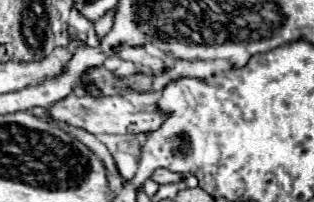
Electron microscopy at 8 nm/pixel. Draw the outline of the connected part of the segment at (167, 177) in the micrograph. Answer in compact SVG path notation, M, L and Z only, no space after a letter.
M156 169L156 171L152 173L152 179L154 179L156 183L182 183L182 181L184 181L182 175L172 173L172 171L168 171L168 169Z

